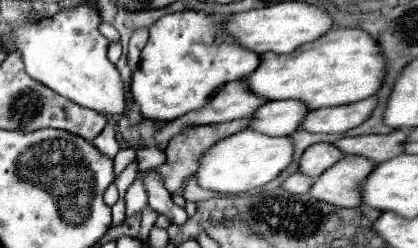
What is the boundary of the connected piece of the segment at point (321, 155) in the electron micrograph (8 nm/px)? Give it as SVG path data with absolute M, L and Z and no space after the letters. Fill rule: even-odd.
M313 144L303 152L299 160L299 170L307 176L317 178L341 158L343 158L343 152L335 144Z

